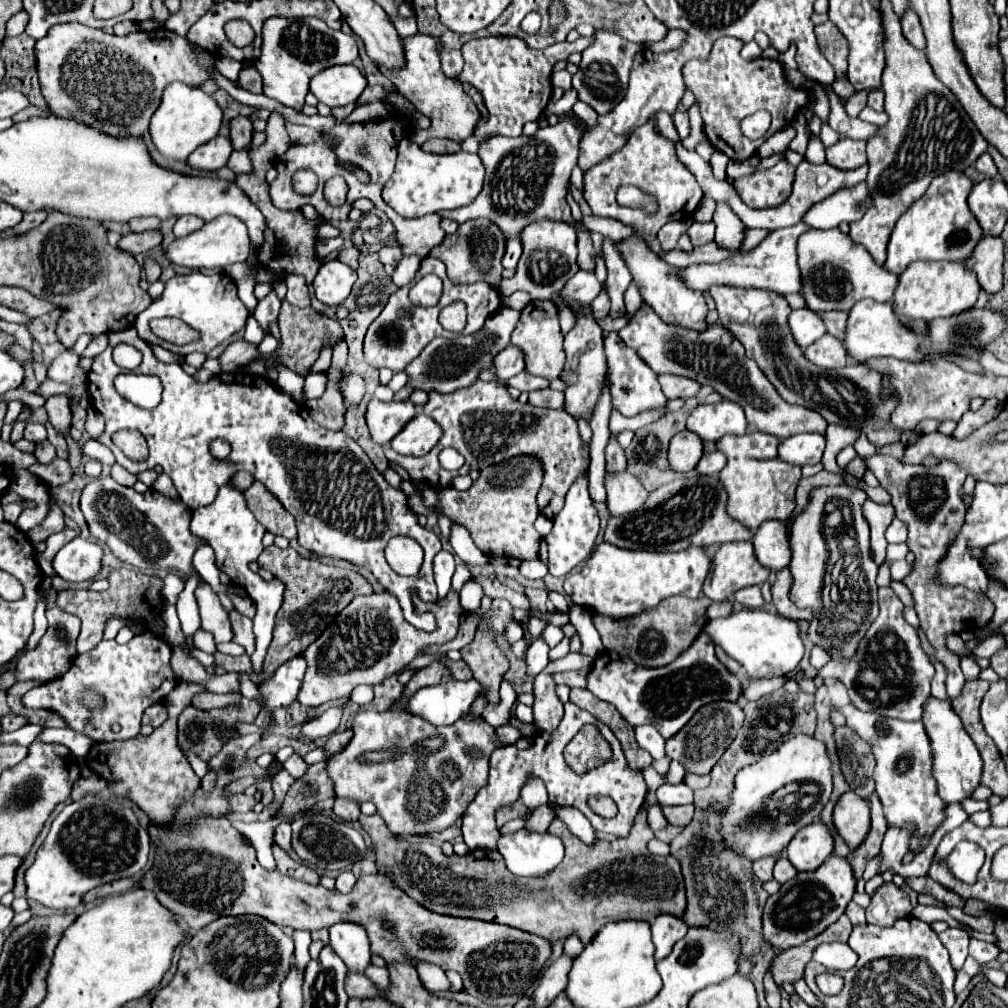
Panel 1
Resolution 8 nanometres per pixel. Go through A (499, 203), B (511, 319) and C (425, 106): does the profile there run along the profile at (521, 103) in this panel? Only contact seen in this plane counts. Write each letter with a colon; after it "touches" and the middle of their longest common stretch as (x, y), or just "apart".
A: touches (506, 136)
B: apart
C: touches (476, 125)

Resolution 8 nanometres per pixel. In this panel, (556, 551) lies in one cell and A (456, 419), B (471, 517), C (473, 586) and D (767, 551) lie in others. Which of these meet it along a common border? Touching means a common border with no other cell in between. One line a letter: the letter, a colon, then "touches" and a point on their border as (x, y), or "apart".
A: touches (566, 494)
B: touches (538, 547)
C: apart
D: apart

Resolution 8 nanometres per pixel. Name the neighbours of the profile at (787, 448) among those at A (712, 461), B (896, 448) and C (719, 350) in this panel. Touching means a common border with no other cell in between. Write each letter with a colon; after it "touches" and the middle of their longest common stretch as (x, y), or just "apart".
A: apart
B: apart
C: touches (804, 432)

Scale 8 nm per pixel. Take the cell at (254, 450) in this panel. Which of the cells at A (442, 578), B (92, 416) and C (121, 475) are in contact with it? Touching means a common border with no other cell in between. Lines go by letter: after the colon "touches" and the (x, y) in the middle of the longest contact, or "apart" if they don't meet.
A: touches (433, 575)
B: touches (103, 418)
C: touches (126, 469)

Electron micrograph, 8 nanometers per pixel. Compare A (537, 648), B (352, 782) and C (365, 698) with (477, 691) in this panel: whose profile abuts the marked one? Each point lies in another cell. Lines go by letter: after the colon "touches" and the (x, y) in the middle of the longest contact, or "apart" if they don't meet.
A: apart
B: touches (430, 722)
C: apart

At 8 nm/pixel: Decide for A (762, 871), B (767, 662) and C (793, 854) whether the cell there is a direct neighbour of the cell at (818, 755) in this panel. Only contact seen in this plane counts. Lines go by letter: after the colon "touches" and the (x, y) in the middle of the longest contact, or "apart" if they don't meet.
A: touches (765, 856)
B: apart
C: touches (799, 829)

